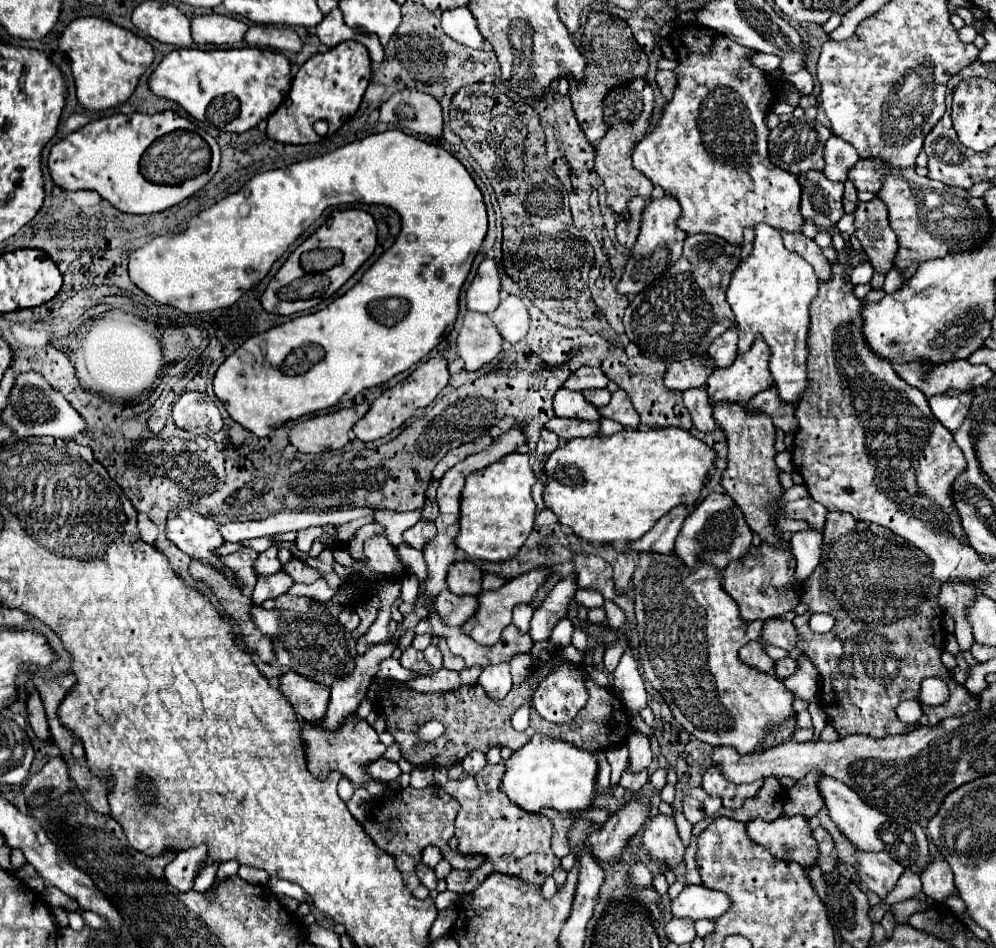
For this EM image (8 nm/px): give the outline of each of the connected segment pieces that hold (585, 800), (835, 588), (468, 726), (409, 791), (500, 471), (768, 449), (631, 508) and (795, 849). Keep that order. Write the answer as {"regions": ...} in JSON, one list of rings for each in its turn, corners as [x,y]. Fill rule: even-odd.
{"regions":[[[[535,734],[525,748],[513,752],[505,766],[507,772],[501,780],[501,790],[527,812],[539,812],[545,806],[565,812],[581,812],[591,808],[597,798],[597,758],[567,740]]],[[[829,512],[825,532],[823,532],[823,554],[821,562],[815,568],[815,572],[805,582],[805,594],[803,602],[809,606],[805,616],[799,616],[793,620],[793,626],[797,630],[797,648],[801,648],[807,658],[815,664],[815,668],[821,674],[821,708],[827,714],[827,722],[839,732],[841,738],[849,734],[865,734],[871,738],[885,738],[895,734],[907,734],[919,726],[927,724],[939,724],[947,716],[963,714],[965,710],[965,698],[971,698],[975,710],[979,706],[979,698],[973,696],[965,686],[957,684],[951,678],[951,672],[941,662],[943,646],[947,640],[945,626],[943,626],[943,610],[937,604],[937,594],[941,584],[933,580],[931,574],[931,560],[927,554],[923,554],[917,546],[903,540],[901,536],[893,534],[887,528],[881,528],[877,524],[865,524],[859,520],[853,520],[849,514]],[[815,612],[827,612],[835,618],[835,626],[827,634],[817,634],[809,628],[809,616]],[[845,642],[853,642],[853,662],[855,670],[851,676],[843,676],[837,668],[839,658],[843,656]],[[925,676],[937,676],[947,682],[951,690],[949,702],[941,706],[921,706],[923,716],[917,724],[905,724],[897,718],[895,708],[901,700],[917,700],[921,680]]],[[[549,660],[537,662],[537,666],[529,670],[529,676],[525,678],[525,682],[519,686],[513,686],[513,690],[509,692],[509,696],[505,700],[501,700],[501,704],[493,704],[491,700],[487,700],[485,690],[479,684],[461,686],[461,688],[449,690],[449,692],[423,694],[423,692],[409,688],[407,684],[393,682],[381,694],[379,710],[383,712],[383,716],[387,720],[387,730],[391,730],[391,734],[395,736],[395,742],[401,744],[405,756],[415,766],[421,766],[421,764],[435,764],[435,766],[455,764],[455,762],[461,762],[471,750],[487,752],[493,746],[517,750],[527,742],[527,730],[525,732],[513,730],[509,718],[525,702],[531,702],[533,692],[535,692],[533,678],[537,676],[539,668],[547,666],[547,664],[549,664]],[[429,720],[439,720],[445,726],[445,732],[433,744],[429,744],[425,748],[415,748],[415,732],[417,732],[419,724],[429,722]]],[[[429,786],[423,790],[415,790],[415,788],[405,788],[403,794],[399,792],[395,802],[381,802],[375,810],[373,816],[369,818],[369,822],[365,822],[365,830],[369,832],[371,838],[375,838],[375,842],[385,848],[397,862],[397,868],[403,874],[403,880],[407,884],[407,872],[415,870],[415,864],[421,860],[421,850],[427,844],[433,844],[437,848],[441,848],[445,860],[453,866],[453,868],[477,868],[483,864],[485,856],[481,854],[469,854],[469,856],[461,856],[453,850],[449,850],[449,840],[453,836],[453,808],[457,808],[457,800],[453,800],[441,786]],[[383,812],[387,812],[385,820],[383,820]]],[[[517,452],[507,454],[495,464],[469,474],[461,492],[461,530],[455,538],[455,546],[465,550],[469,558],[481,558],[489,562],[505,562],[517,556],[535,524],[537,508],[531,498],[533,484],[535,474],[529,466],[529,456]]],[[[713,402],[713,418],[715,418],[715,422],[719,422],[719,426],[727,438],[727,446],[729,446],[727,468],[721,478],[721,486],[741,508],[749,528],[753,532],[757,532],[761,536],[761,540],[775,544],[779,532],[775,528],[771,528],[771,520],[783,512],[767,514],[767,506],[781,500],[779,494],[783,488],[777,480],[779,468],[773,460],[777,454],[773,448],[773,442],[775,442],[773,422],[769,420],[769,416],[765,416],[765,412],[747,412],[747,408],[737,402]]],[[[649,428],[649,430],[623,430],[623,432],[617,432],[617,434],[611,434],[611,436],[601,436],[601,434],[595,434],[595,436],[589,436],[589,438],[573,438],[569,442],[563,442],[551,456],[549,460],[545,462],[545,476],[547,476],[547,484],[545,484],[545,494],[543,494],[543,500],[545,500],[545,506],[549,510],[555,512],[555,516],[559,518],[559,524],[563,526],[569,526],[573,528],[573,532],[591,542],[591,544],[613,544],[613,542],[633,542],[637,538],[641,538],[645,532],[649,532],[655,522],[665,516],[671,508],[675,508],[677,504],[693,504],[701,498],[701,488],[707,480],[707,474],[709,474],[709,468],[713,466],[715,462],[715,452],[701,440],[697,440],[695,436],[691,436],[689,432],[681,430],[681,428]]],[[[781,816],[773,822],[757,818],[747,824],[747,834],[753,844],[763,846],[775,858],[793,860],[803,868],[815,864],[817,844],[803,816]]]]}

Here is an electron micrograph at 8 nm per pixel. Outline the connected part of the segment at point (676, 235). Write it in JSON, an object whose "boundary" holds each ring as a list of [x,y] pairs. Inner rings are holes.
{"boundary":[[[661,196],[651,200],[641,214],[641,232],[637,236],[637,242],[631,250],[629,262],[625,266],[625,274],[621,276],[621,282],[617,284],[619,294],[637,294],[641,292],[641,288],[645,288],[645,284],[649,284],[651,280],[655,280],[661,272],[665,272],[665,268],[669,268],[683,252],[683,242],[687,238],[685,232],[681,232],[681,228],[677,228],[677,218],[681,216],[681,206],[677,204],[677,200],[673,196]]]}

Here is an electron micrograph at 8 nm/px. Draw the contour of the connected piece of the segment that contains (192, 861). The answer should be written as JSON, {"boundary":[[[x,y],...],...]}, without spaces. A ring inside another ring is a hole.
{"boundary":[[[197,846],[181,850],[171,864],[165,866],[165,880],[179,892],[189,892],[193,888],[193,878],[199,874],[199,864],[205,860],[207,848]]]}

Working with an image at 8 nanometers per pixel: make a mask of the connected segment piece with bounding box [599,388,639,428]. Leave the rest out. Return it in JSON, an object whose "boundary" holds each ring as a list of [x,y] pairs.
{"boundary":[[[621,388],[611,396],[611,402],[607,406],[599,408],[599,414],[605,418],[621,422],[625,428],[637,428],[639,426],[639,414],[637,414],[633,402],[629,400],[629,394]]]}

